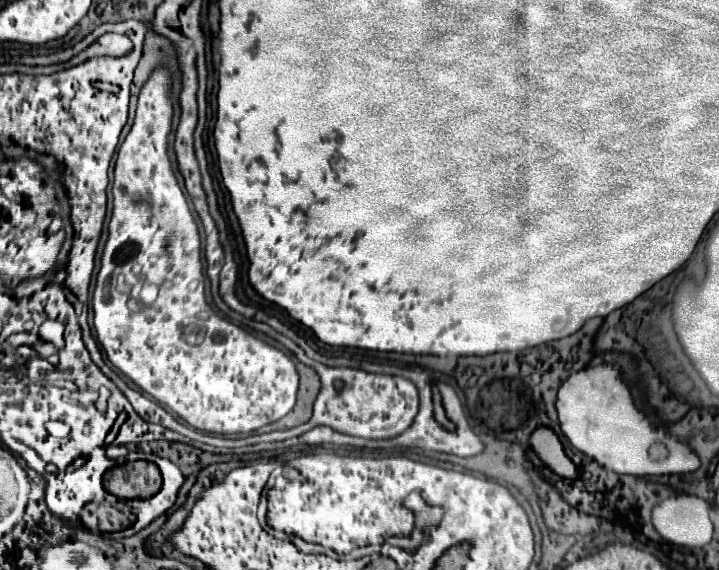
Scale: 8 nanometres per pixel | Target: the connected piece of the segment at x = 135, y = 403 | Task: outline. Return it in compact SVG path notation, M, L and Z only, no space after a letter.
M130 388L130 395L125 396L139 415L144 409L150 409L150 411L152 411L152 407L154 407L155 402L148 397L145 398L139 391Z

